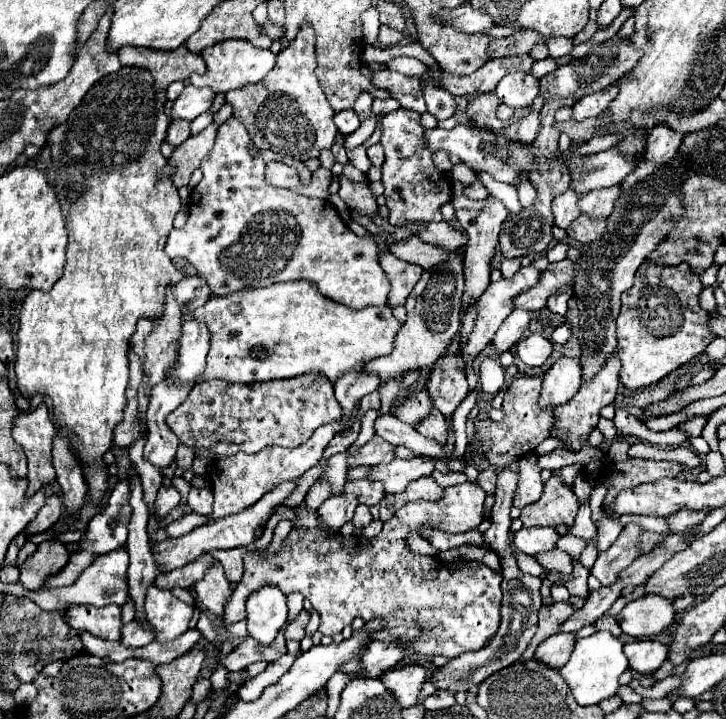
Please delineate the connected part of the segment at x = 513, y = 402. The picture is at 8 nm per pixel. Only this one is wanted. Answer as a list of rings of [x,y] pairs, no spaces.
[[[518,377],[512,381],[512,385],[508,387],[506,395],[504,395],[504,417],[502,421],[494,423],[490,419],[478,419],[474,423],[474,439],[468,443],[468,449],[474,453],[478,451],[478,455],[482,455],[492,467],[508,467],[512,463],[516,463],[522,455],[534,451],[544,439],[550,437],[552,431],[552,409],[540,409],[538,405],[538,395],[542,389],[542,379],[540,377]]]

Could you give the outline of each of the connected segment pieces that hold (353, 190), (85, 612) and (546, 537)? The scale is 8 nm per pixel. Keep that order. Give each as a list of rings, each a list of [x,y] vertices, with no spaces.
[[[340,175],[340,191],[338,195],[350,207],[350,211],[358,211],[360,215],[374,217],[378,213],[376,197],[372,195],[368,183],[352,183],[344,175]]]
[[[76,605],[70,607],[64,613],[66,623],[74,631],[88,631],[94,637],[108,639],[108,641],[120,641],[120,607],[86,607],[86,605]]]
[[[522,527],[520,531],[516,531],[514,535],[514,543],[516,549],[528,555],[536,555],[540,551],[552,551],[556,549],[556,541],[558,541],[558,533],[552,527]]]

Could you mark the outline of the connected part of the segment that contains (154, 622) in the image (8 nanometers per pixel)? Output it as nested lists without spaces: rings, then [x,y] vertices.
[[[150,587],[146,593],[146,617],[156,631],[158,643],[168,643],[178,635],[186,633],[190,627],[194,607],[174,597],[170,591],[162,591],[158,587]]]

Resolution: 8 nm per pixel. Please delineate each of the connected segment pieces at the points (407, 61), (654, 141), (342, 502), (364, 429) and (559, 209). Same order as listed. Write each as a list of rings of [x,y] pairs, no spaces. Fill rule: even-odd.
[[[398,57],[398,59],[394,59],[392,63],[388,63],[386,67],[392,69],[392,71],[410,75],[410,77],[422,77],[422,75],[426,75],[426,71],[428,71],[428,67],[426,67],[422,61],[412,59],[412,57]]]
[[[666,125],[654,127],[650,131],[650,135],[648,135],[648,149],[646,149],[644,159],[654,163],[654,165],[668,163],[676,155],[676,151],[678,151],[678,147],[682,143],[682,137],[684,135],[672,131]]]
[[[336,495],[336,497],[328,497],[320,507],[318,507],[318,515],[324,521],[324,525],[332,531],[338,531],[344,523],[348,523],[354,515],[358,501],[354,499],[354,495]]]
[[[366,411],[364,417],[362,417],[362,423],[360,423],[360,433],[358,433],[358,441],[352,445],[352,449],[356,451],[356,447],[360,447],[360,443],[366,443],[370,437],[374,437],[374,421],[378,417],[380,411]]]
[[[568,189],[566,193],[562,193],[562,195],[558,195],[558,197],[554,199],[552,211],[554,211],[554,217],[556,217],[556,225],[558,225],[558,227],[568,229],[570,223],[580,217],[578,199],[580,199],[580,195],[574,193],[572,189]]]

